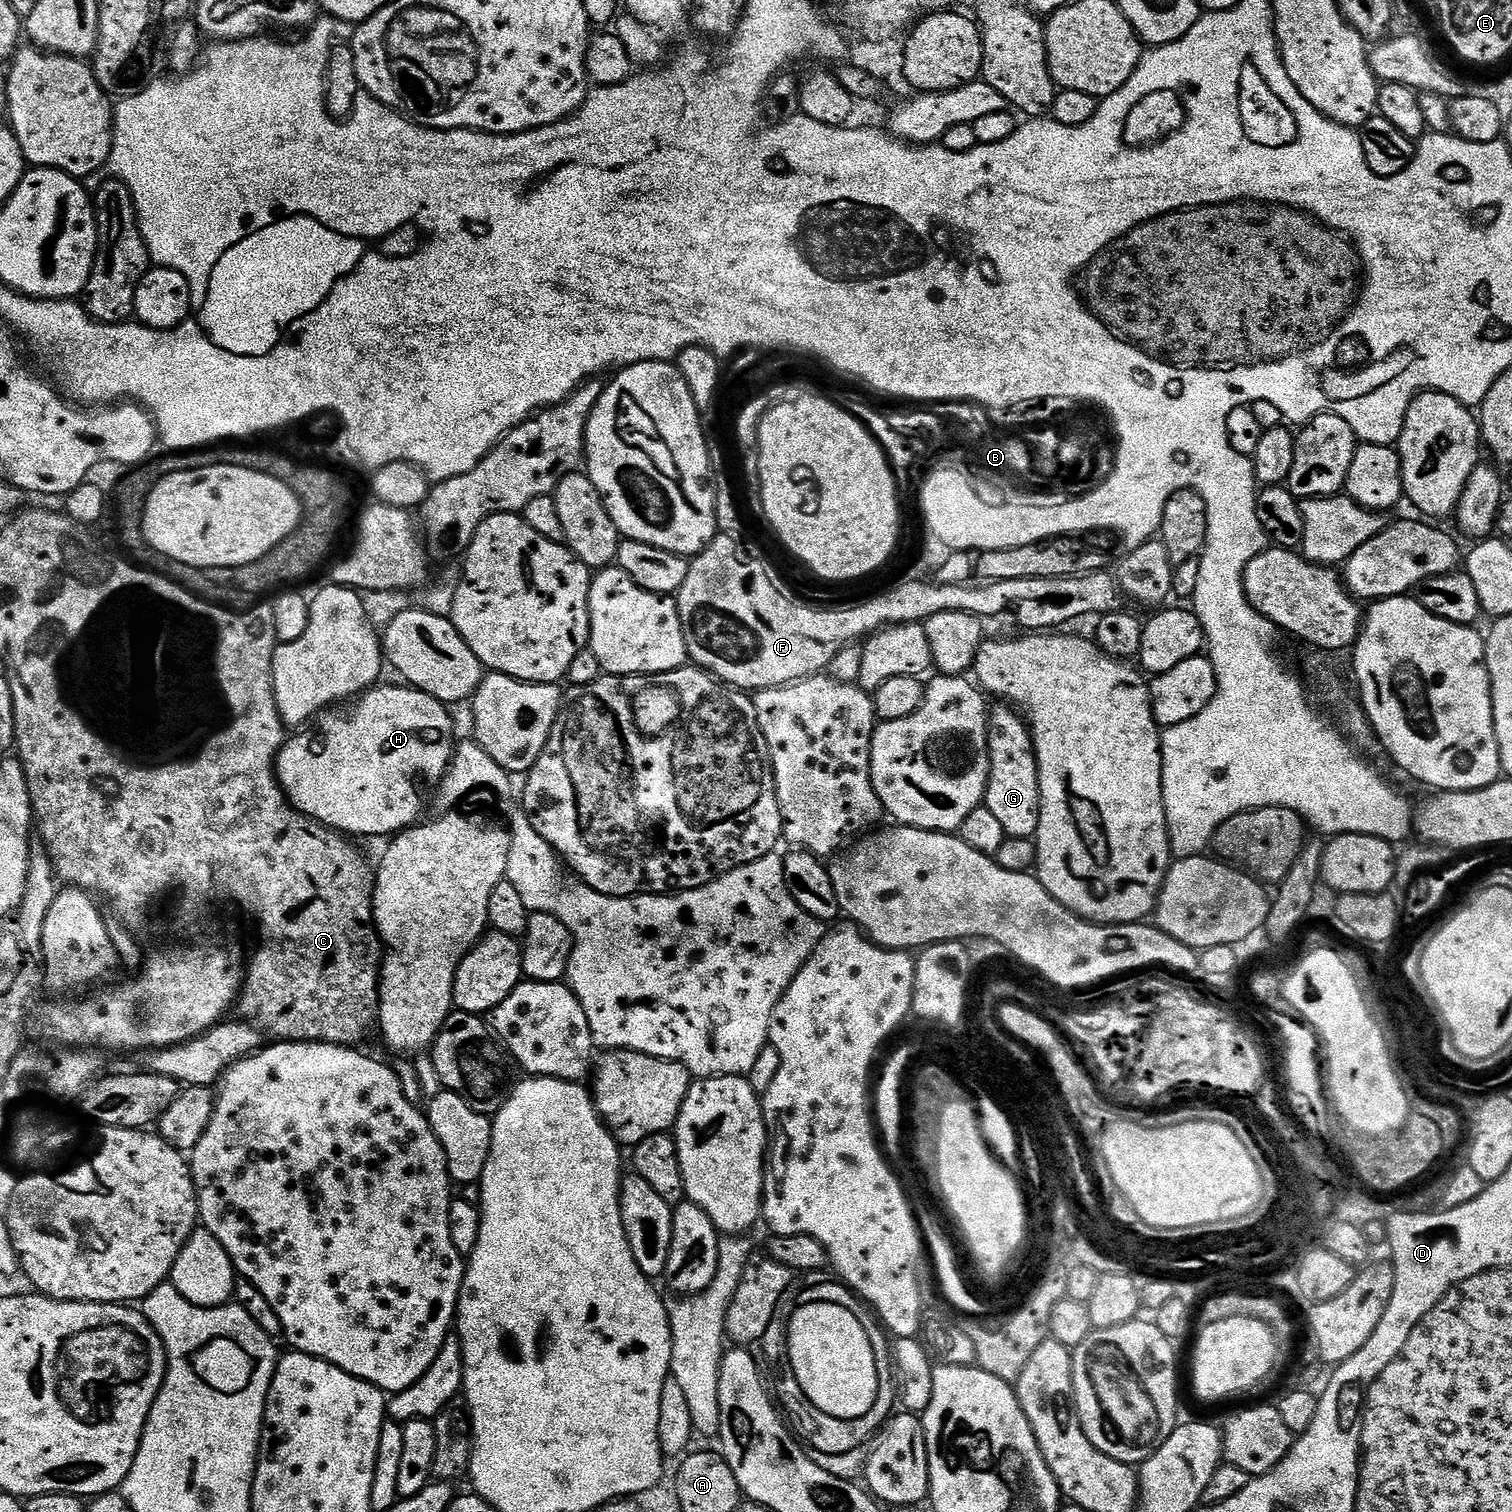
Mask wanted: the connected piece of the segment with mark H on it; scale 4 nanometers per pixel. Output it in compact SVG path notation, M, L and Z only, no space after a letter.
M388 684L380 687L373 686L360 693L347 706L333 706L321 712L320 725L312 736L304 732L293 740L292 737L285 739L276 757L276 779L289 804L304 813L309 821L323 824L337 834L349 832L352 836L391 838L413 827L421 819L416 776L433 776L434 781L442 781L456 751L458 737L452 729L449 705L411 686L395 688Z

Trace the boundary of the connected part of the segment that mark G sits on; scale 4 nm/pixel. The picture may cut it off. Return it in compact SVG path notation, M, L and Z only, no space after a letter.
M1008 706L996 707L988 714L990 778L984 804L1002 822L1007 837L1032 838L1038 830L1040 817L1040 779L1032 734L1028 731L1025 717L1019 711Z

